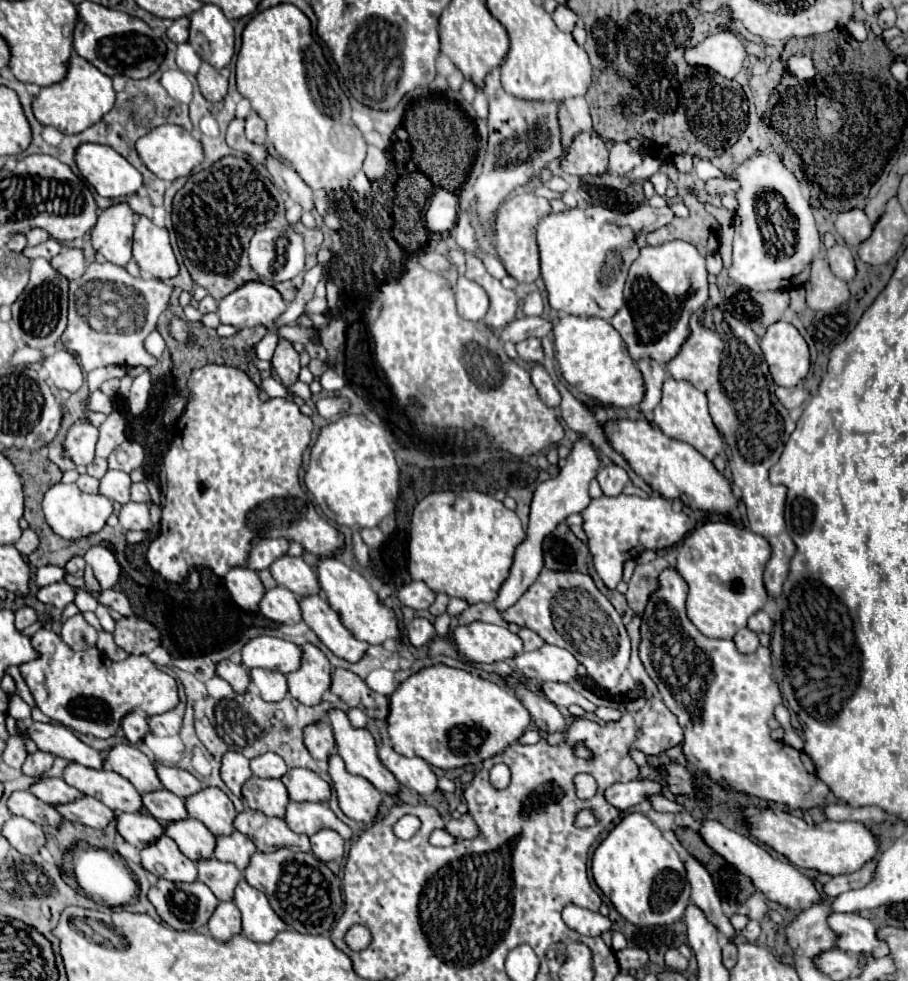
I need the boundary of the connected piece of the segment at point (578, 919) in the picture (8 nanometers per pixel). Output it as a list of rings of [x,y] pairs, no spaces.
[[[568,905],[562,911],[562,917],[570,929],[578,931],[580,935],[588,935],[588,937],[598,937],[598,935],[612,929],[612,923],[608,917],[594,913],[594,911],[588,911],[588,909],[582,909],[582,907]]]

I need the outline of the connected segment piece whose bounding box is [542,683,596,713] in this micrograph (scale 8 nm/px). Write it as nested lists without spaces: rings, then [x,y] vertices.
[[[542,683],[542,693],[558,707],[570,707],[570,705],[580,705],[586,713],[594,713],[596,705],[590,703],[586,697],[570,689],[566,683]]]

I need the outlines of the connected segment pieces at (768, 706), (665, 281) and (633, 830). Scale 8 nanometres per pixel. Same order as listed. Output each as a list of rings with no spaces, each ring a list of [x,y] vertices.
[[[664,569],[662,575],[660,575],[660,589],[656,591],[656,595],[652,595],[652,599],[648,601],[648,607],[646,607],[646,613],[644,613],[644,623],[640,627],[640,633],[642,633],[642,641],[640,641],[640,659],[648,671],[648,675],[652,677],[652,681],[656,683],[666,707],[678,717],[678,723],[684,727],[684,755],[686,755],[686,761],[688,765],[698,773],[704,773],[708,775],[708,779],[716,781],[716,783],[726,783],[730,791],[736,791],[736,793],[744,793],[744,795],[752,795],[752,797],[758,797],[758,799],[766,799],[766,801],[774,801],[774,803],[784,803],[788,809],[812,809],[812,807],[824,807],[824,801],[826,801],[826,795],[828,795],[828,785],[824,781],[820,781],[818,773],[816,773],[816,763],[804,753],[804,751],[798,751],[798,749],[792,749],[788,747],[786,743],[778,743],[778,741],[772,741],[770,733],[768,733],[768,717],[772,717],[774,713],[774,707],[778,703],[782,703],[782,695],[780,695],[780,689],[778,689],[778,683],[772,679],[772,659],[770,659],[770,649],[768,647],[758,647],[754,653],[750,655],[744,655],[736,649],[736,645],[732,641],[724,641],[724,639],[708,639],[706,635],[702,635],[700,631],[696,631],[696,627],[690,623],[690,619],[686,617],[686,609],[684,609],[684,601],[686,601],[686,593],[688,593],[688,585],[684,583],[684,579],[680,579],[680,575],[676,573],[676,569]]]
[[[672,241],[658,247],[642,247],[640,255],[634,259],[628,271],[628,281],[624,289],[624,307],[612,317],[612,327],[622,335],[624,343],[628,345],[630,357],[634,363],[642,359],[654,359],[660,365],[666,365],[670,359],[674,359],[684,341],[690,335],[688,321],[692,313],[702,307],[708,299],[708,271],[706,271],[706,259],[686,241]]]
[[[628,813],[600,843],[592,857],[592,877],[600,891],[612,901],[616,911],[628,919],[632,925],[672,925],[682,919],[686,907],[690,905],[690,883],[686,877],[686,867],[676,849],[662,837],[662,831],[642,813]]]

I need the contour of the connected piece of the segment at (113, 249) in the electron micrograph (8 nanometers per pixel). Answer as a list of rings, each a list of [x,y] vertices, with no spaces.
[[[118,203],[98,211],[98,223],[92,229],[92,245],[110,263],[126,267],[132,259],[132,231],[139,216],[126,205]]]

